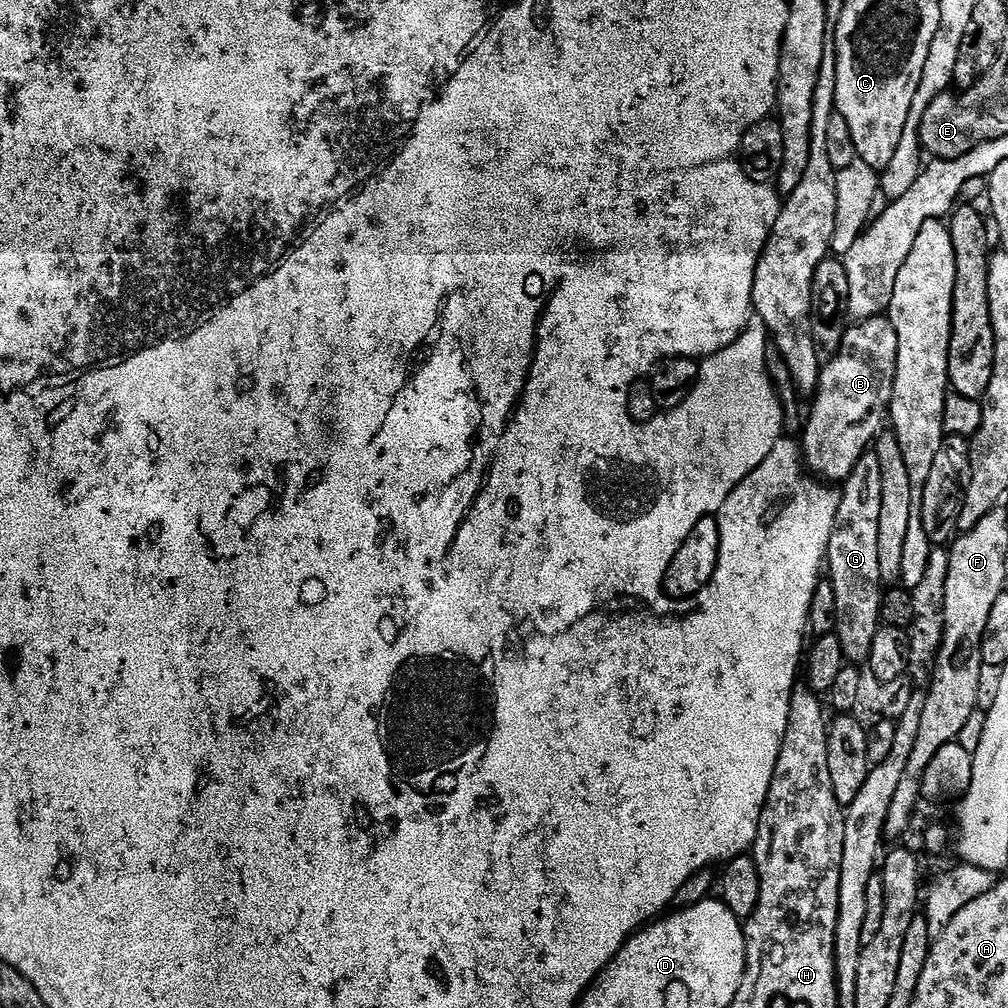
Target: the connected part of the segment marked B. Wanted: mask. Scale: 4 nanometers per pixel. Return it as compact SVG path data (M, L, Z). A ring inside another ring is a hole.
M875 316L872 319L861 320L854 325L851 325L843 336L843 342L840 343L839 350L821 367L819 376L819 385L813 393L812 399L814 402L810 410L810 416L806 422L804 428L804 436L800 438L801 453L805 464L805 467L809 470L811 475L818 477L819 479L828 481L832 484L840 484L845 480L848 480L850 474L853 472L854 466L861 460L867 450L871 447L871 444L875 441L876 437L880 434L883 429L882 420L886 418L887 412L889 411L891 400L893 396L893 384L894 378L897 374L897 352L898 352L898 336L894 331L893 324L888 318L883 316Z

